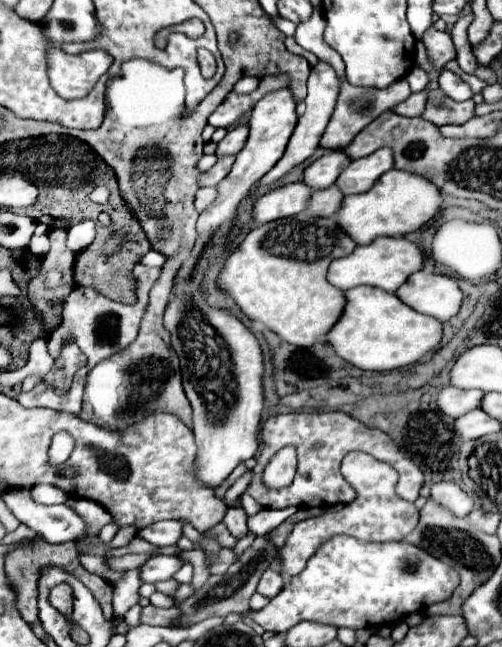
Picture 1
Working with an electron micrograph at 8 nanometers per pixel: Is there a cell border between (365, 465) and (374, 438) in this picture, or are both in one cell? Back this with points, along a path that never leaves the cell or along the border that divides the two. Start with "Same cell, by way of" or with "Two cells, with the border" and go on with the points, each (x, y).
Two cells, with the border (355, 491), (343, 478), (341, 472), (342, 461), (348, 453), (363, 451), (380, 461), (390, 464), (394, 468)

